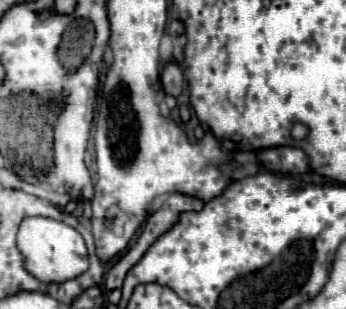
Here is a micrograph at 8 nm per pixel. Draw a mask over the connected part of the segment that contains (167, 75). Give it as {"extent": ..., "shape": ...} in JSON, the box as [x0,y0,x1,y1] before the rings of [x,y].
{"extent":[161,64,183,96],"shape":[[[167,64],[167,68],[161,74],[161,84],[165,94],[179,96],[183,92],[183,72],[177,64]]]}

